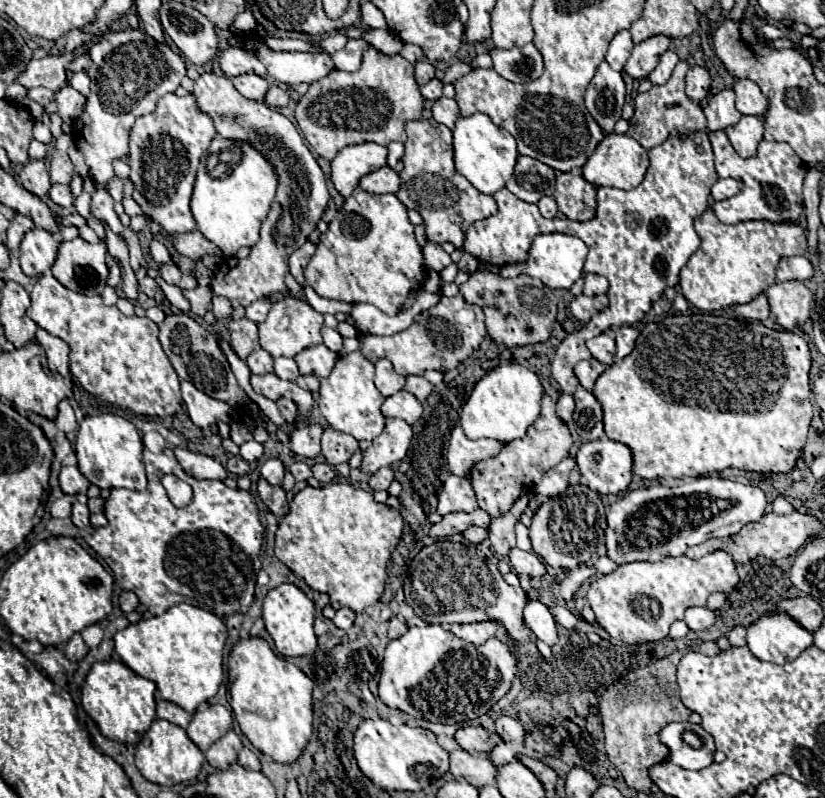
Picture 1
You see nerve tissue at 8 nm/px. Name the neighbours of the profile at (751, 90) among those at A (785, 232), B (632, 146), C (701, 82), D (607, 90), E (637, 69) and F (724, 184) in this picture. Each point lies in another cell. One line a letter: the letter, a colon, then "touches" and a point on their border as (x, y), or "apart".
A: apart
B: apart
C: apart
D: apart
E: apart
F: apart

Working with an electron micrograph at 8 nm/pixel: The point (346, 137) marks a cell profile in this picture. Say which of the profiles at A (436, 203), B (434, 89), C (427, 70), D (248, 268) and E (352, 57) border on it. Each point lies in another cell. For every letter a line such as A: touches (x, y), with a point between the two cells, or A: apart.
A: touches (405, 128)
B: touches (421, 93)
C: touches (414, 75)
D: touches (300, 132)
E: touches (359, 66)

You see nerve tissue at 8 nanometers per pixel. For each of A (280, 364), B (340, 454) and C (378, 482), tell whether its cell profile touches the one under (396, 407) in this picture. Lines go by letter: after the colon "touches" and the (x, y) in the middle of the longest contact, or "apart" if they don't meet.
A: apart
B: apart
C: apart

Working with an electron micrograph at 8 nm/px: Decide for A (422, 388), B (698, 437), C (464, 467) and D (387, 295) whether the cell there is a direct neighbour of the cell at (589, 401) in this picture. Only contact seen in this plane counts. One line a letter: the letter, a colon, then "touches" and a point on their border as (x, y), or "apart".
A: apart
B: touches (602, 412)
C: apart
D: apart

